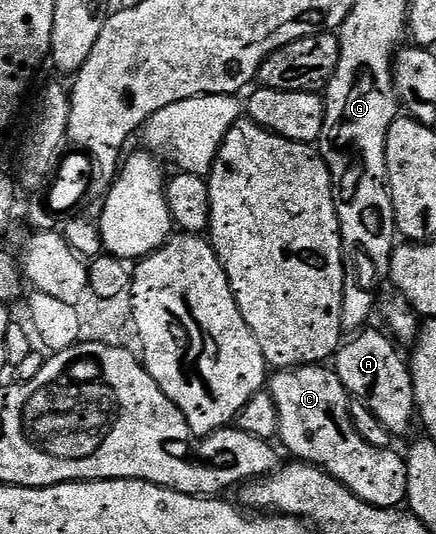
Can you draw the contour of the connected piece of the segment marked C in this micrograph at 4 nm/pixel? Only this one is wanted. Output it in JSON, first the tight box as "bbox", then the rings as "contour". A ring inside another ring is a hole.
{"bbox":[268,364,406,508],"contour":[[[305,364],[302,368],[275,371],[269,377],[268,391],[280,414],[277,439],[282,440],[295,461],[323,468],[329,476],[352,490],[354,496],[377,508],[398,508],[406,500],[405,459],[390,448],[368,446],[368,442],[360,438],[350,413],[352,397],[333,367]]]}

